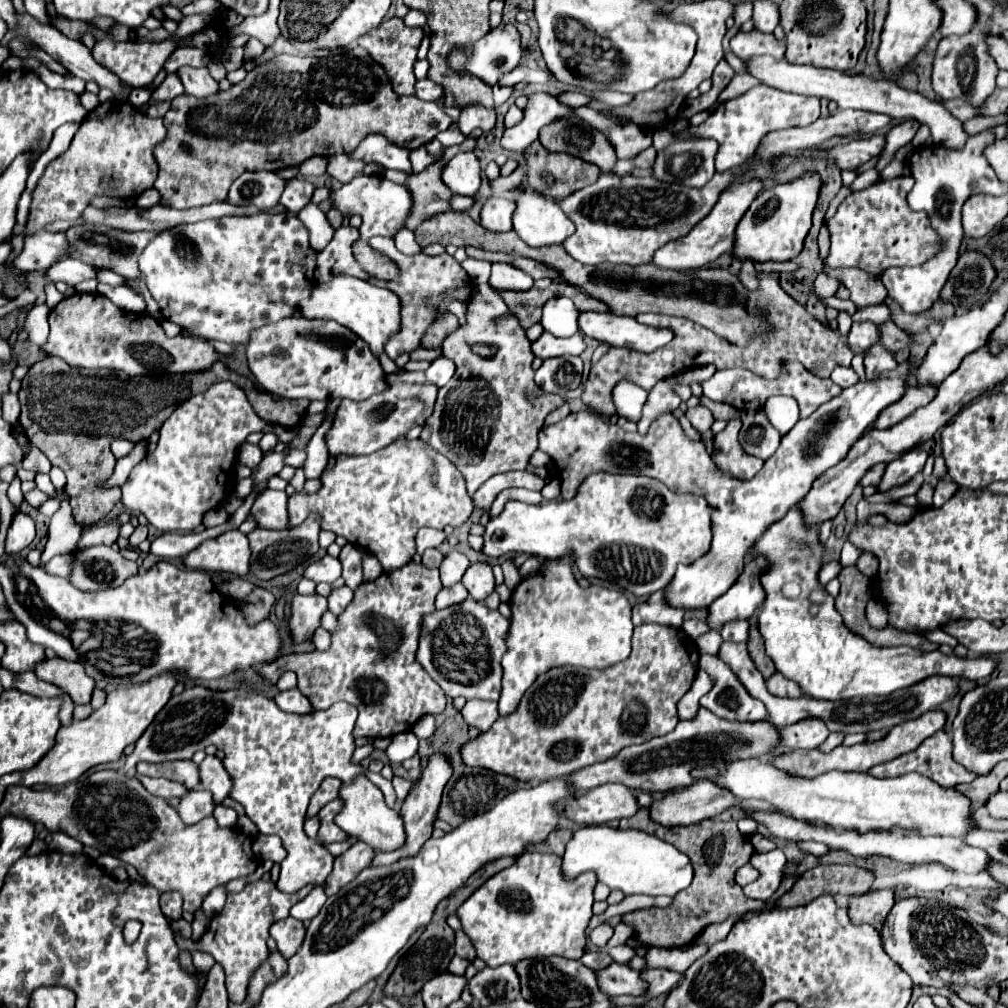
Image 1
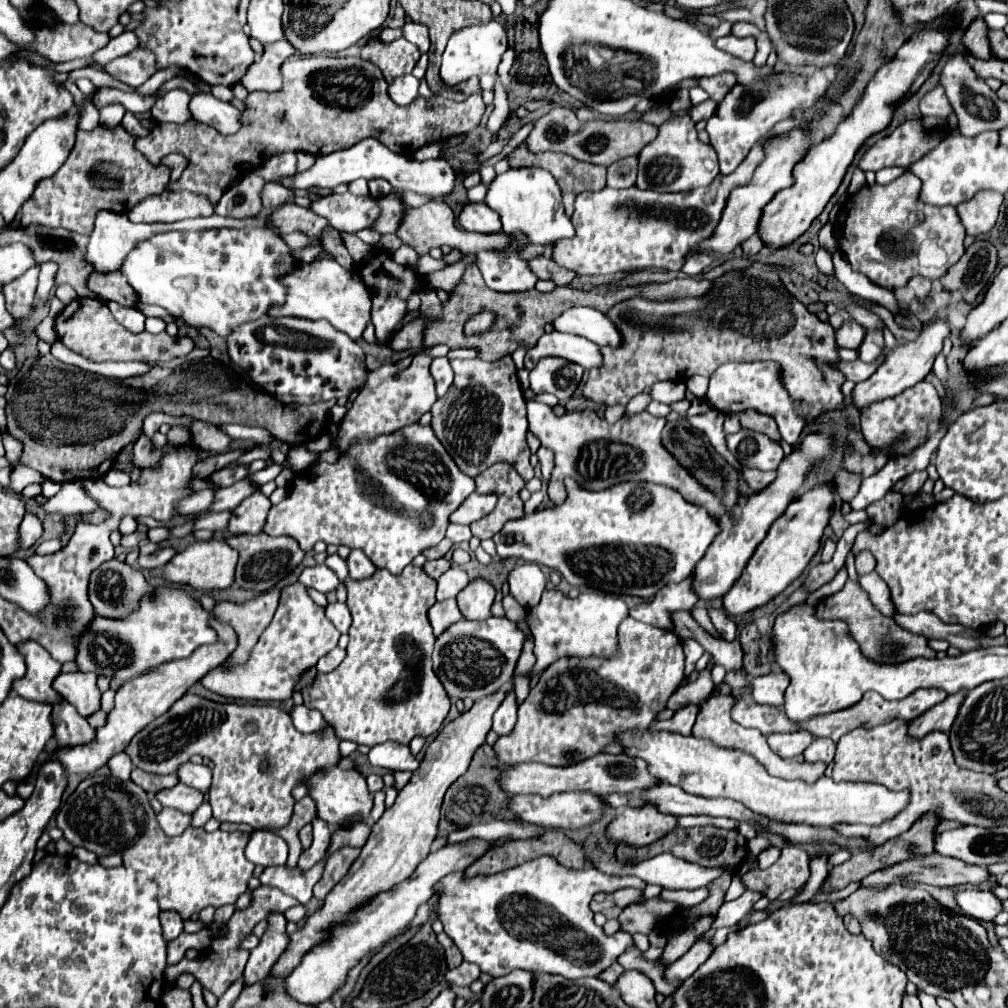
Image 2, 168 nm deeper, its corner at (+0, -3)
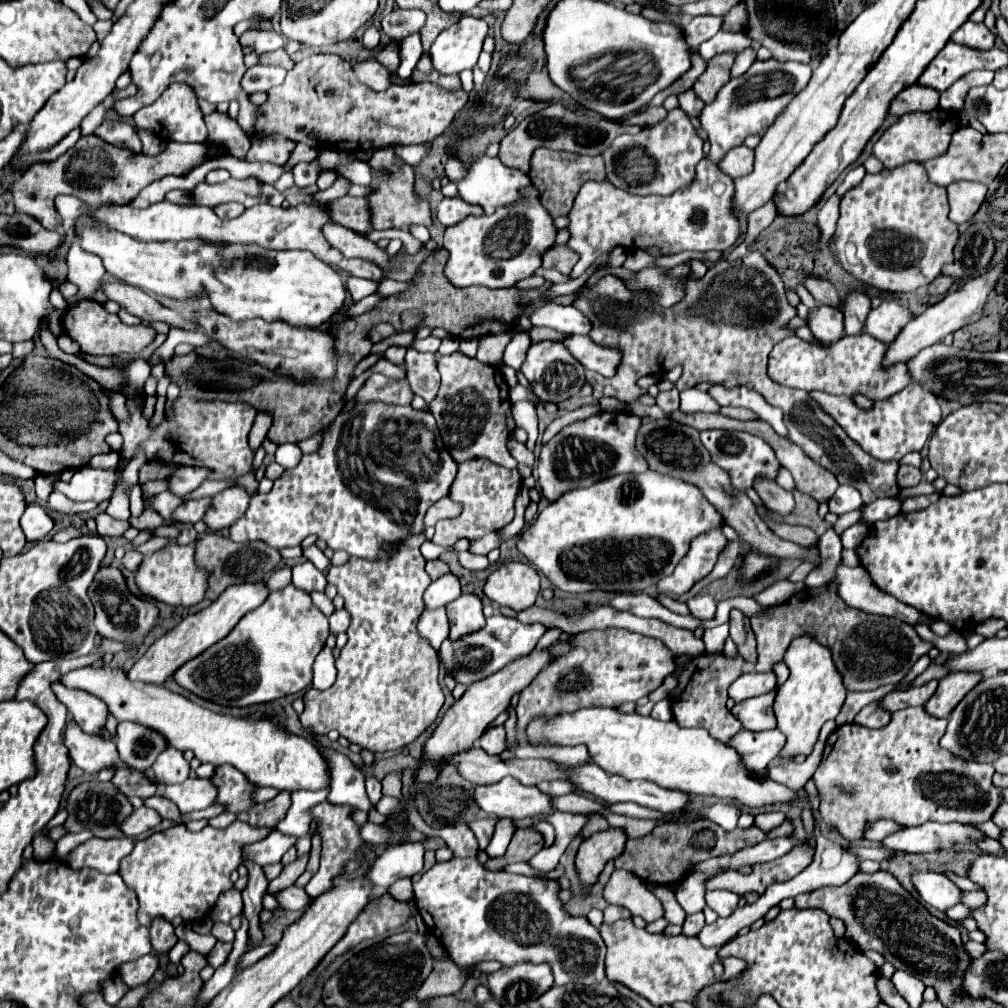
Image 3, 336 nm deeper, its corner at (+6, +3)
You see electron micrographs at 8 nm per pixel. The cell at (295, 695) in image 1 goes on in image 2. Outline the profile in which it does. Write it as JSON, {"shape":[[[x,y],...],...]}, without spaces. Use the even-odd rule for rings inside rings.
{"shape":[[[293,706],[291,718],[293,718],[293,724],[299,732],[317,732],[325,726],[321,712],[309,710],[307,706]]]}

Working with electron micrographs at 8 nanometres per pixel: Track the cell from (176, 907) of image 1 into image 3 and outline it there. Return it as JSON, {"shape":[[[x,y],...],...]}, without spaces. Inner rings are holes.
{"shape":[[[157,918],[151,926],[151,946],[153,946],[153,950],[157,954],[167,954],[175,944],[177,944],[177,936],[175,936],[171,922]]]}

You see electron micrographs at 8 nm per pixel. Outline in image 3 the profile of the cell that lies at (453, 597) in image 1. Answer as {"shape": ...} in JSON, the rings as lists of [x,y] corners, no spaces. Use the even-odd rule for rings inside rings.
{"shape":[[[445,608],[439,610],[425,610],[419,618],[419,636],[431,644],[431,648],[437,648],[443,644],[443,640],[449,636],[449,620],[445,616]]]}

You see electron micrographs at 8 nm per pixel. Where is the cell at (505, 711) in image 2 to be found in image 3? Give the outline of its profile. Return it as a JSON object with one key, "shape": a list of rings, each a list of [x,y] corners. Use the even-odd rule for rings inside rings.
{"shape":[[[497,726],[497,728],[489,728],[481,738],[479,738],[479,746],[491,754],[491,756],[499,756],[507,750],[505,746],[505,728]]]}

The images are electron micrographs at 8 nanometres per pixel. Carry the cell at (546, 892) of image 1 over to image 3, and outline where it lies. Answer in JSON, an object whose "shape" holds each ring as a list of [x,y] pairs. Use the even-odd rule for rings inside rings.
{"shape":[[[451,858],[449,862],[435,864],[417,882],[413,882],[417,910],[427,924],[427,930],[441,940],[447,954],[457,966],[469,966],[485,960],[497,960],[505,966],[517,962],[547,962],[555,976],[555,986],[563,984],[583,984],[591,986],[605,978],[605,944],[595,926],[587,918],[573,918],[563,910],[557,898],[559,884],[555,880],[541,882],[539,878],[529,878],[521,874],[491,872],[485,870],[475,858]]]}

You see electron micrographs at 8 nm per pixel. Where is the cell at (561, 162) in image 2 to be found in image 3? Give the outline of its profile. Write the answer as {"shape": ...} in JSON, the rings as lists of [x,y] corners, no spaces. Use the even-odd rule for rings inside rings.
{"shape":[[[537,148],[531,164],[531,180],[541,194],[541,204],[553,218],[567,216],[571,212],[573,200],[587,180],[605,180],[605,164],[601,156],[579,156],[573,152],[553,152],[547,148]]]}

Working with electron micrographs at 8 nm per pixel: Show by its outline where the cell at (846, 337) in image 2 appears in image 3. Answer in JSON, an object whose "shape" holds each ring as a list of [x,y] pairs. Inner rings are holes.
{"shape":[[[831,306],[811,308],[807,314],[807,326],[817,340],[831,344],[843,336],[843,314],[839,308]]]}

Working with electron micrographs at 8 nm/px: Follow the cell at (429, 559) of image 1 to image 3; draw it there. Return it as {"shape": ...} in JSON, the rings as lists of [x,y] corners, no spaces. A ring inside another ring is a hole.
{"shape":[[[431,560],[431,562],[427,562],[425,570],[431,576],[431,580],[437,580],[439,576],[443,576],[443,574],[449,572],[449,566],[445,562],[441,562],[441,560]]]}

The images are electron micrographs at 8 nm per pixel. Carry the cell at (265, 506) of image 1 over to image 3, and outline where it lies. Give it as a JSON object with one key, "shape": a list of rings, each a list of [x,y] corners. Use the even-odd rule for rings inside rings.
{"shape":[[[227,488],[211,498],[211,508],[207,508],[203,522],[213,532],[229,528],[235,520],[245,514],[249,500],[251,496],[243,488]]]}

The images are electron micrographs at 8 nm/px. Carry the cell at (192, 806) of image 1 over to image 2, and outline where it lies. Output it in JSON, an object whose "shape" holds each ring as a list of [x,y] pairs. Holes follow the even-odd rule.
{"shape":[[[163,808],[163,810],[157,814],[157,820],[159,820],[159,826],[165,830],[167,836],[177,836],[177,834],[181,834],[185,828],[191,826],[191,816],[193,816],[193,814],[181,814],[179,810]]]}

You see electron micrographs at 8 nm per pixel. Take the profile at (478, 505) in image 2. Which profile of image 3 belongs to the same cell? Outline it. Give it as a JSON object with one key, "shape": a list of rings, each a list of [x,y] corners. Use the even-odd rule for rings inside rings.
{"shape":[[[443,498],[443,500],[439,500],[435,506],[431,506],[427,510],[425,526],[435,526],[437,520],[443,520],[443,518],[455,518],[459,512],[461,512],[461,506],[459,504],[453,504],[451,500]]]}

